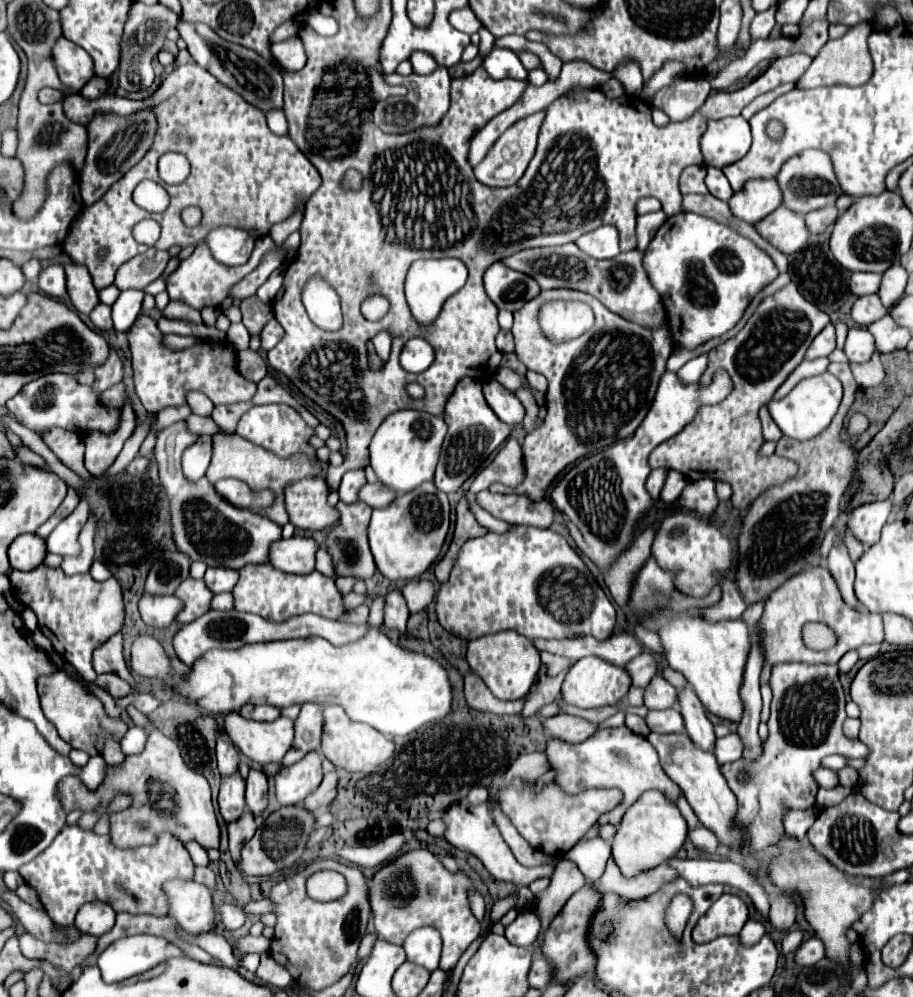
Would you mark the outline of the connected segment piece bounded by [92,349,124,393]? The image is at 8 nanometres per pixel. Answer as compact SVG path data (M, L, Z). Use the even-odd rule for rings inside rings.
M112 349L108 361L106 361L102 367L94 367L96 383L94 383L92 387L94 387L98 393L102 393L102 391L106 391L108 387L120 383L120 381L122 381L122 373L124 373L124 371L122 371L122 361L120 361L120 357L116 355L116 351Z

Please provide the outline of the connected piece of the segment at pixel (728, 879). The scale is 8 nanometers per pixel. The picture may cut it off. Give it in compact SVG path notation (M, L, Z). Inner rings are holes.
M670 859L670 865L684 877L692 887L720 883L736 887L754 901L756 911L766 917L768 915L768 897L760 883L740 865L740 859Z

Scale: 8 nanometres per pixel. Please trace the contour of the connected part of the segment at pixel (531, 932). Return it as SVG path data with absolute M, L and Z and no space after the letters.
M522 911L518 917L506 927L506 939L512 945L530 947L540 933L540 919L532 911Z

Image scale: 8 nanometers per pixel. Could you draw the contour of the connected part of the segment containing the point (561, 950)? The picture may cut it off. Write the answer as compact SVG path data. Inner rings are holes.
M586 883L568 899L568 903L562 907L562 911L556 915L550 929L546 931L540 955L554 965L556 981L570 981L594 971L596 955L588 945L588 921L592 921L592 917L602 911L602 897L604 895L600 891L592 889L592 883Z

